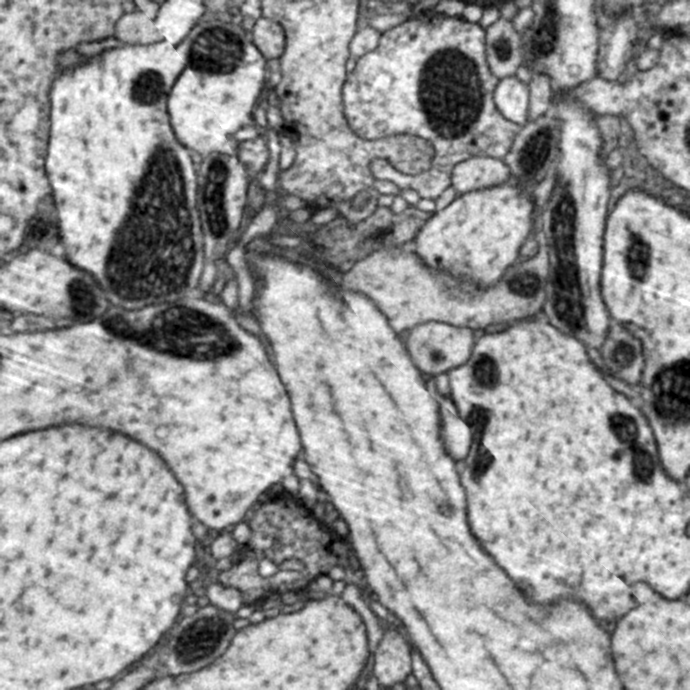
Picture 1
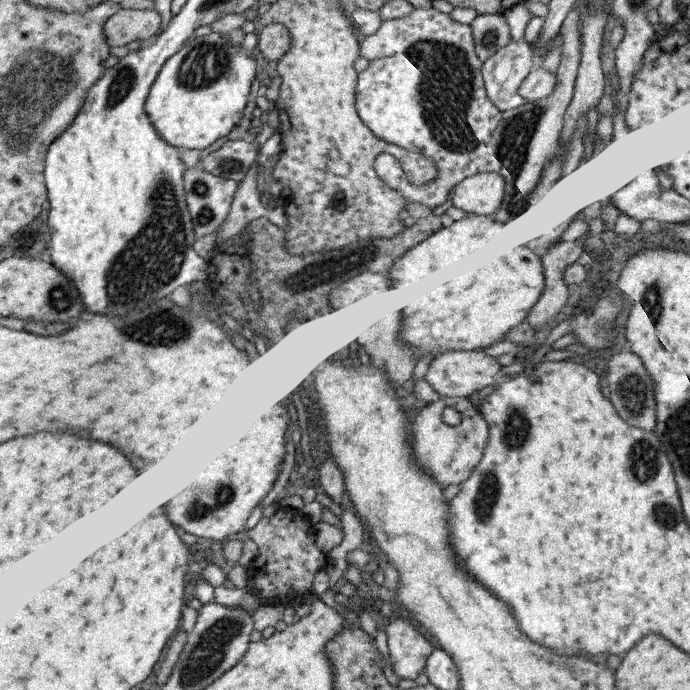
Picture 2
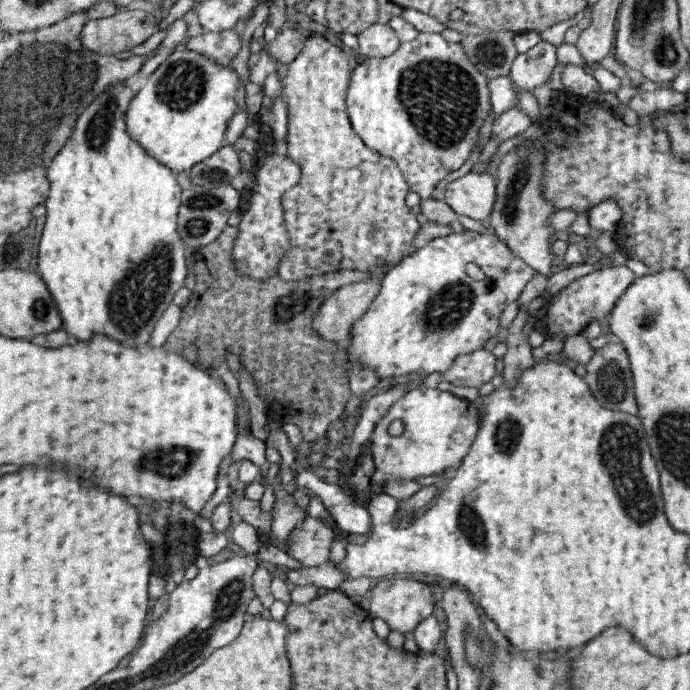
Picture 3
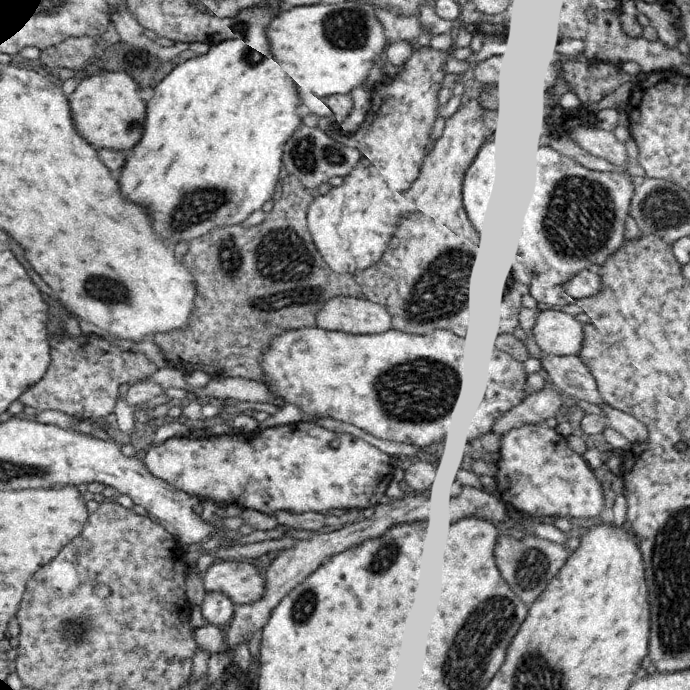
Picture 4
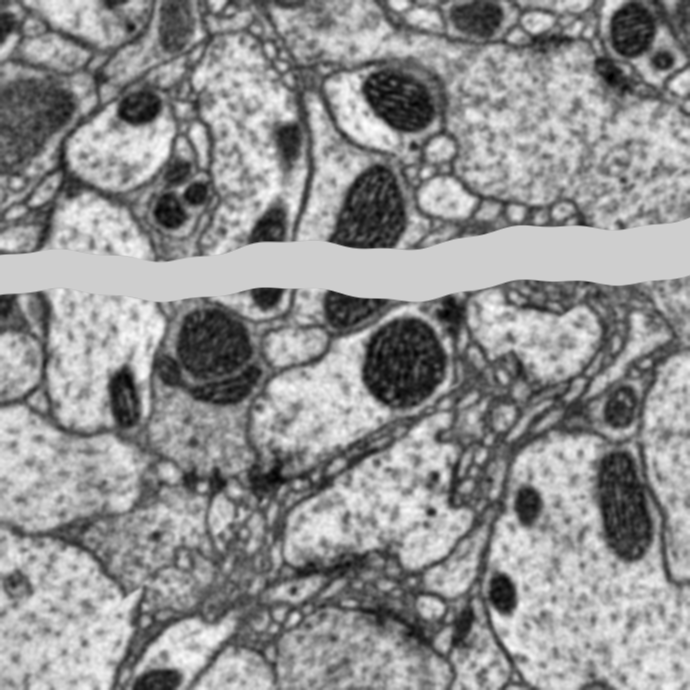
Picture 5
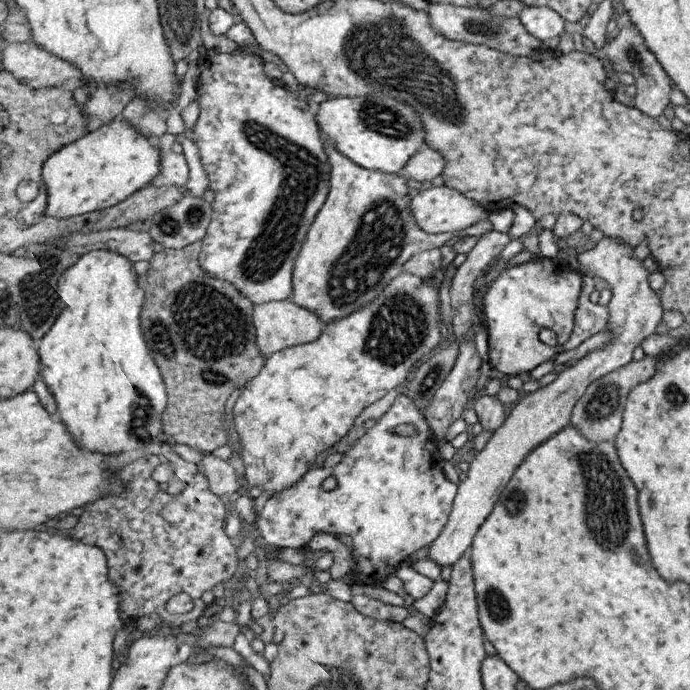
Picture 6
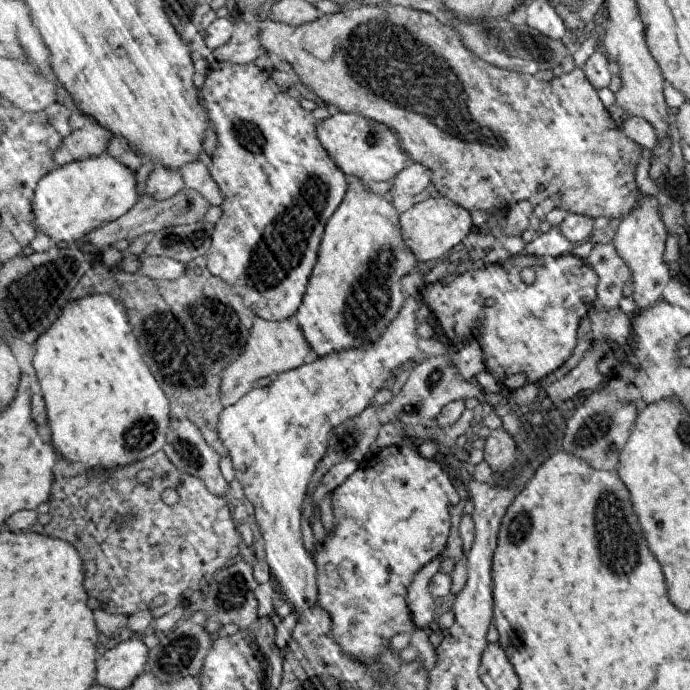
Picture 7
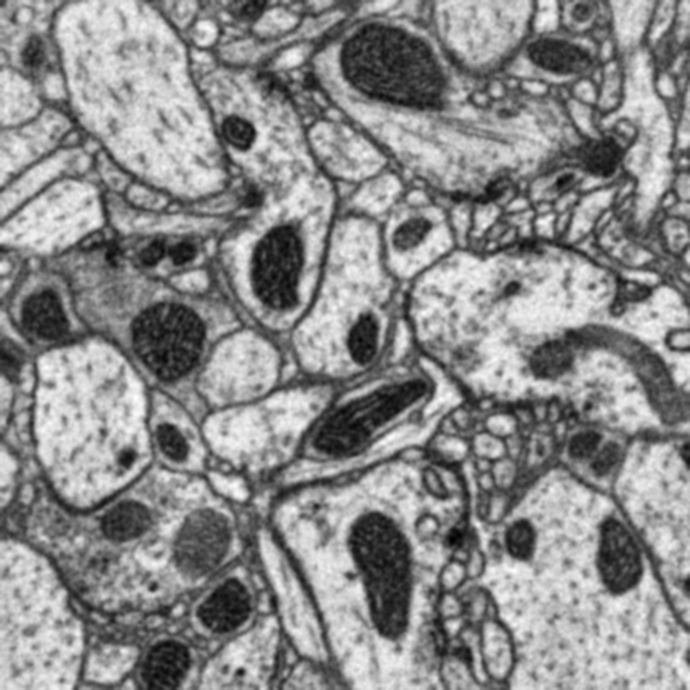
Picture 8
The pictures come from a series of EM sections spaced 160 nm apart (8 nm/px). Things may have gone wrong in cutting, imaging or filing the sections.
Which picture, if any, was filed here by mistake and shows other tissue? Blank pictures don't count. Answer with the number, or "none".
none

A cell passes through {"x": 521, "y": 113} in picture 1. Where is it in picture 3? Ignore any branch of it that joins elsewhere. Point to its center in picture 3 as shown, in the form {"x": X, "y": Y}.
{"x": 531, "y": 70}

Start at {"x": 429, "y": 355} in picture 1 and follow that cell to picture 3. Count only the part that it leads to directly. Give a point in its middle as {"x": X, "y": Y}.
{"x": 472, "y": 370}

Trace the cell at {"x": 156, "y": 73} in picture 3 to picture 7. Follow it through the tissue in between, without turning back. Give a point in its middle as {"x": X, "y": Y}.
{"x": 78, "y": 198}

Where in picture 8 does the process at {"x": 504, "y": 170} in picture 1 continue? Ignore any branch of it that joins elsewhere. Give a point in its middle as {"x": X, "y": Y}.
{"x": 414, "y": 239}

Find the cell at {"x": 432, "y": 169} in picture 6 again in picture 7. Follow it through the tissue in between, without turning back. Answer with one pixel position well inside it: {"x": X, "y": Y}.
{"x": 413, "y": 179}

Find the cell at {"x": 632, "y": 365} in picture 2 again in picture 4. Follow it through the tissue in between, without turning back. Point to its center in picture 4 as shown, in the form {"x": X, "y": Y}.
{"x": 527, "y": 566}

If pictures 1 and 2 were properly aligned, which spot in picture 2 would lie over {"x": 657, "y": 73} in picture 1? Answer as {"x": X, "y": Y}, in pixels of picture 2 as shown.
{"x": 643, "y": 55}

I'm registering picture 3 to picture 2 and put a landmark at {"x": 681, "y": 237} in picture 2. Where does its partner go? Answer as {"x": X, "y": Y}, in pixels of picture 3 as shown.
{"x": 680, "y": 232}

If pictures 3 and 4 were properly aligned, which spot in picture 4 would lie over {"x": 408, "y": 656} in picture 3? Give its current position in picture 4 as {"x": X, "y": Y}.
{"x": 177, "y": 624}

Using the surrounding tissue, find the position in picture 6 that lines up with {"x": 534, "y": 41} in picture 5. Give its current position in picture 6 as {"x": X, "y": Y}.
{"x": 538, "y": 49}

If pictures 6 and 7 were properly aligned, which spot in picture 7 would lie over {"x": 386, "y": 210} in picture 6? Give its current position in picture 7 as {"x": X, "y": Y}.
{"x": 392, "y": 218}

